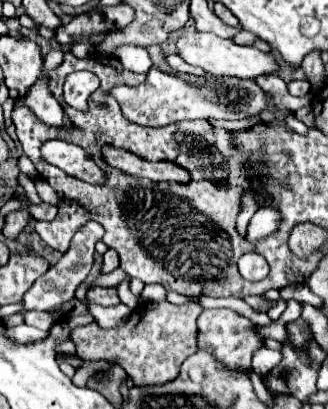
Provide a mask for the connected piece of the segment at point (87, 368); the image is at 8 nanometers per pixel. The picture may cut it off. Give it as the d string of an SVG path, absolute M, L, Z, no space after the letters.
M82 360L82 365L76 369L74 377L72 377L72 381L76 383L76 385L80 385L80 387L84 387L86 385L86 381L88 381L88 377L94 373L94 371L102 371L104 369L108 369L114 366L115 363L108 362L104 360L100 361L85 361Z

